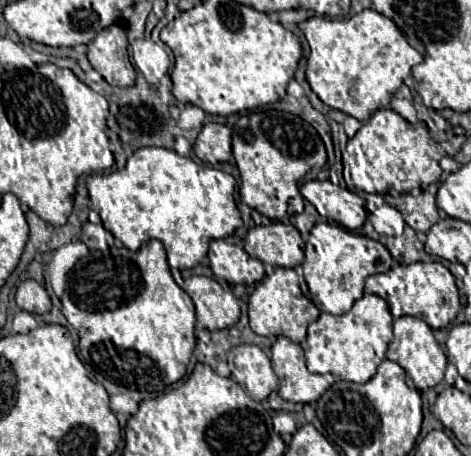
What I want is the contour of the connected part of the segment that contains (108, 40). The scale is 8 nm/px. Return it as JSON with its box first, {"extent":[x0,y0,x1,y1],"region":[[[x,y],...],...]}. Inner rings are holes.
{"extent":[87,24,135,87],"region":[[[113,24],[107,29],[103,29],[89,45],[87,45],[87,57],[89,63],[95,71],[101,73],[101,77],[105,79],[111,87],[131,87],[135,83],[135,69],[129,63],[127,57],[127,35],[126,29],[120,24]]]}

